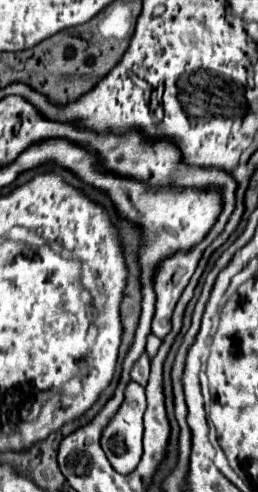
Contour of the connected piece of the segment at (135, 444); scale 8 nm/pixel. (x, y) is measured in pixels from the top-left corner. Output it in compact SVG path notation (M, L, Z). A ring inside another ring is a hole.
M138 382L128 384L126 390L124 390L122 406L118 408L118 412L112 416L112 420L108 422L108 426L102 432L102 438L100 438L102 450L106 452L106 458L110 460L114 470L120 472L120 474L132 472L132 468L136 468L136 464L140 462L140 456L142 456L142 432L144 432L144 428L142 428L144 410L146 410L144 388Z

